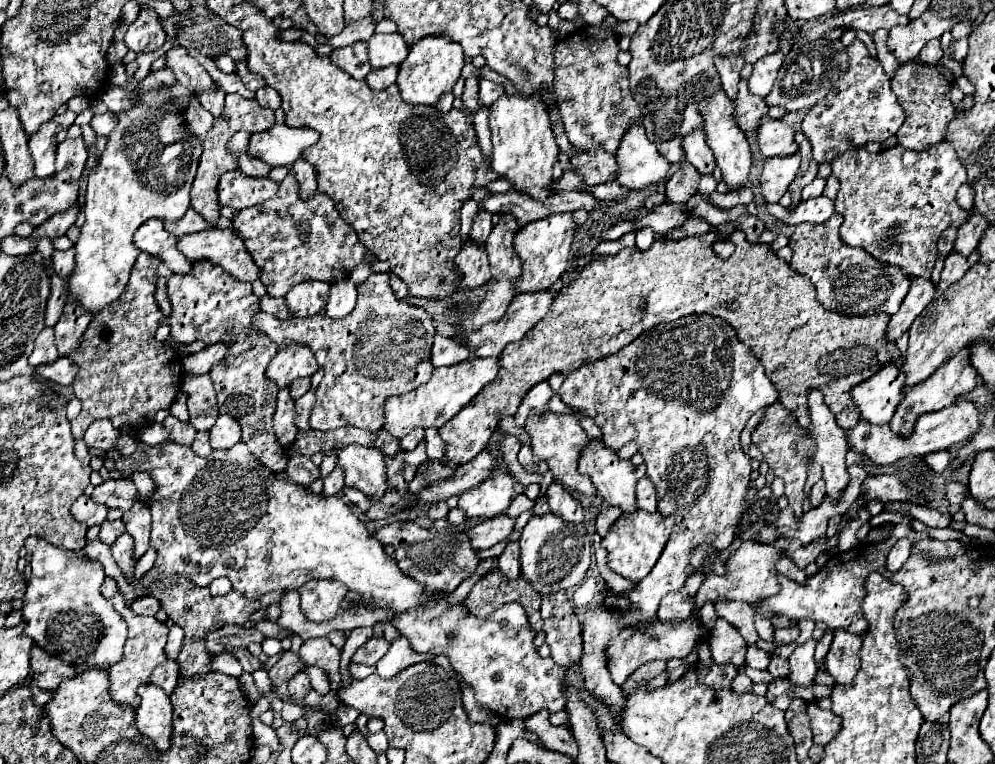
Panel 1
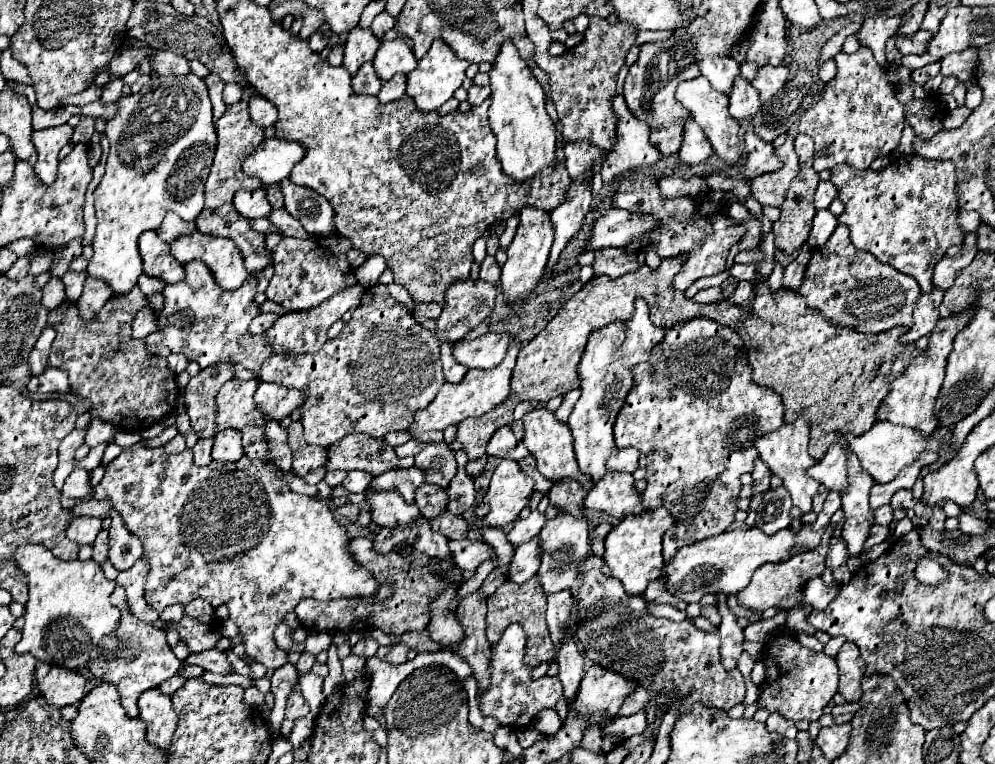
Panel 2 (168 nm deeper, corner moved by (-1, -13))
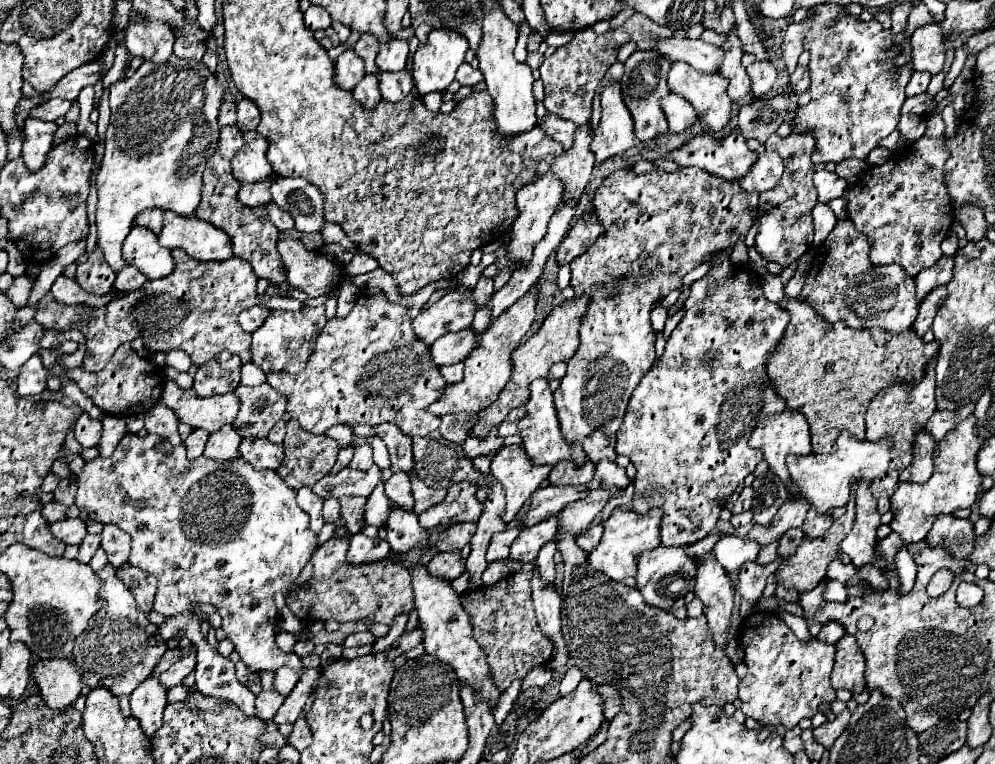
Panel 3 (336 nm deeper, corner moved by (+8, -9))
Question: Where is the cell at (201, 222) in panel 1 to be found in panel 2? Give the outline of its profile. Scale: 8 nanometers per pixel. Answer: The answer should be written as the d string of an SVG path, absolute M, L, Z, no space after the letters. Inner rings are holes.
M166 214L164 222L160 224L160 238L170 244L184 234L192 234L194 230L196 226L192 222L184 222L178 214Z

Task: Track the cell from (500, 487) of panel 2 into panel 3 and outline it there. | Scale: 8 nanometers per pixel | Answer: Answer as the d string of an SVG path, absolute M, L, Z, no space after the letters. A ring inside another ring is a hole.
M503 446L491 460L491 474L503 486L507 508L501 514L503 522L511 522L523 502L549 476L553 466L533 466L517 446Z

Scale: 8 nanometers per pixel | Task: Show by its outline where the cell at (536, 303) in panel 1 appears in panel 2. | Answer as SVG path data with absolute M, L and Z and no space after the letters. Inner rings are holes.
M490 332L490 334L476 338L476 340L456 342L452 348L452 354L462 366L488 370L488 368L494 368L502 362L512 340L514 340L514 336L510 336L510 334Z

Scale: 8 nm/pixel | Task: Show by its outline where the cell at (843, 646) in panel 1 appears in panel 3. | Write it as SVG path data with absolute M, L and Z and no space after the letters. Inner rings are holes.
M845 634L835 646L837 652L835 652L835 666L831 672L831 686L835 690L843 688L853 694L861 694L865 688L865 678L863 678L865 658L855 638Z

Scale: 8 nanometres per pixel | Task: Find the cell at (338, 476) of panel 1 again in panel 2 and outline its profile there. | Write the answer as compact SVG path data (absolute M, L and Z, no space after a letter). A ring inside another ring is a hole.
M354 470L354 472L348 472L346 480L342 482L342 486L348 490L348 492L364 492L370 484L374 476L368 474L366 470Z

